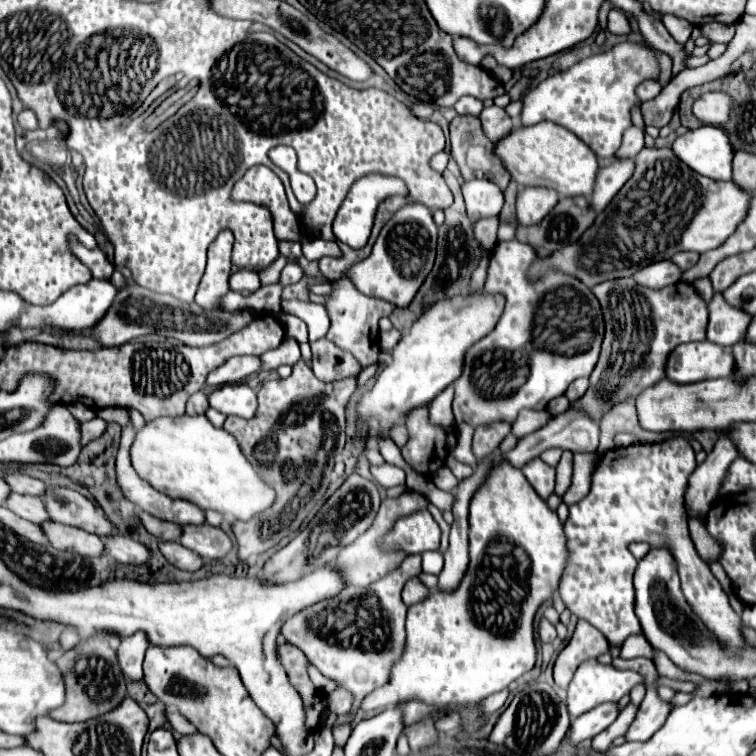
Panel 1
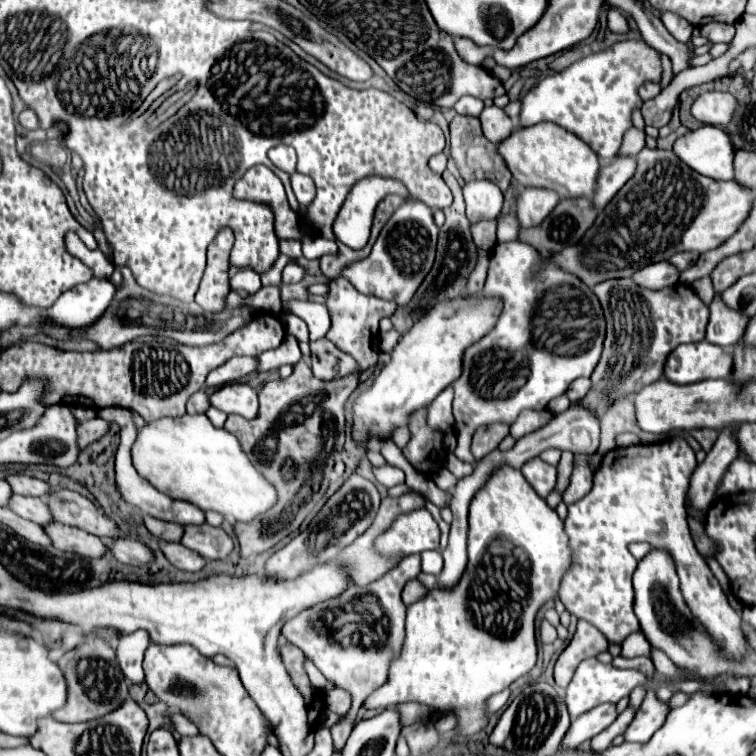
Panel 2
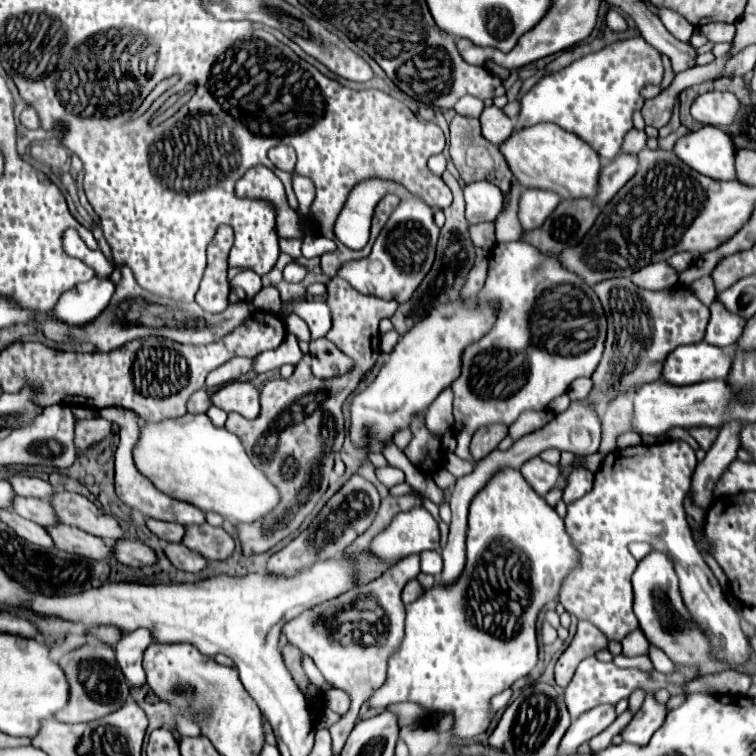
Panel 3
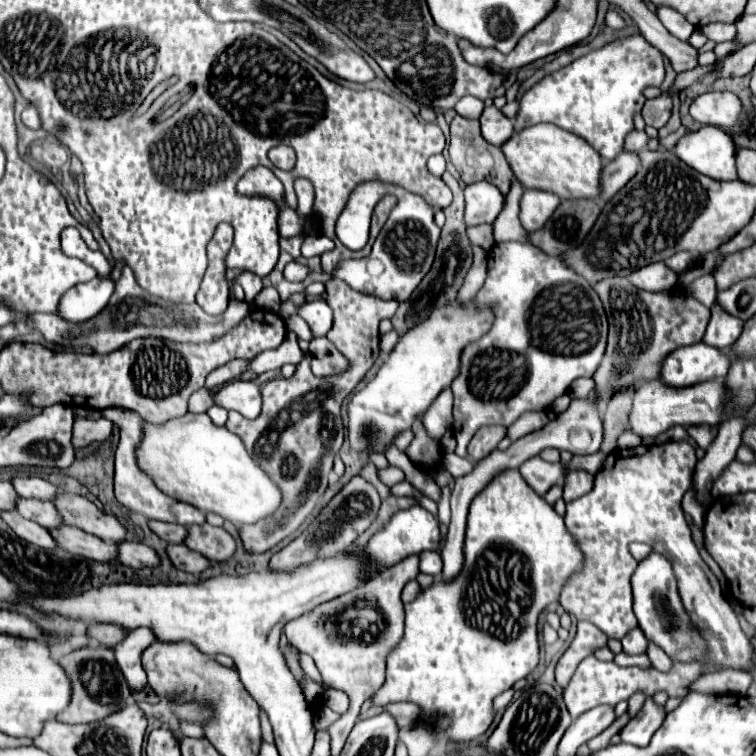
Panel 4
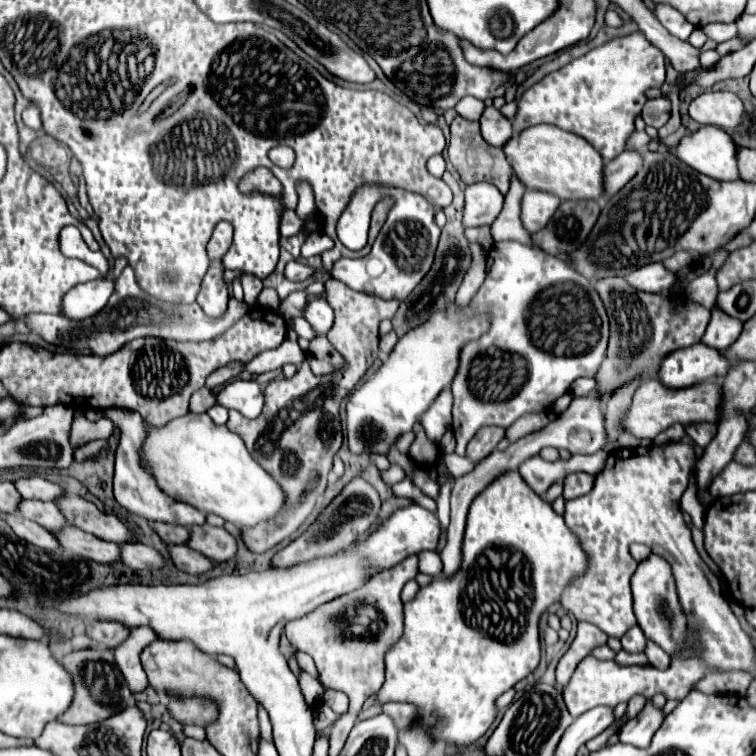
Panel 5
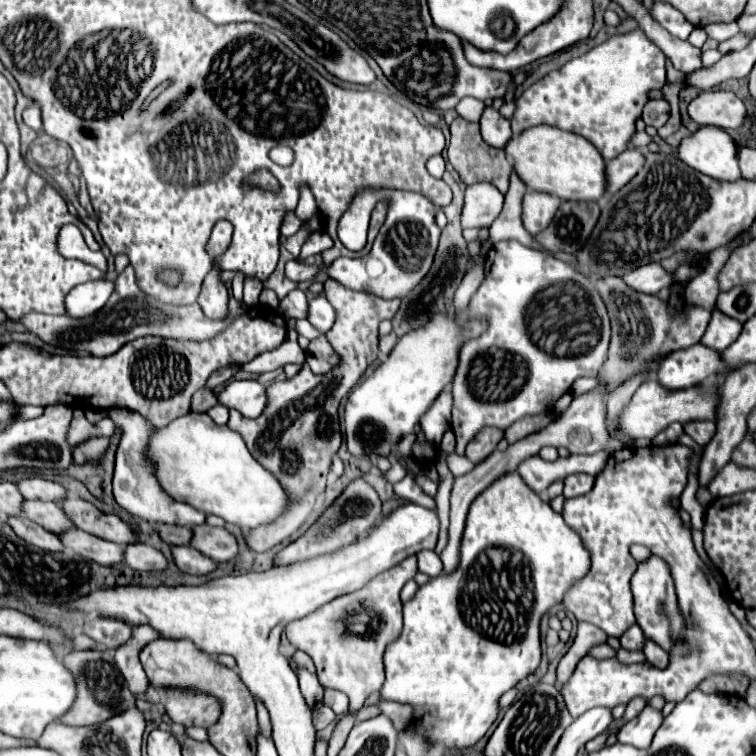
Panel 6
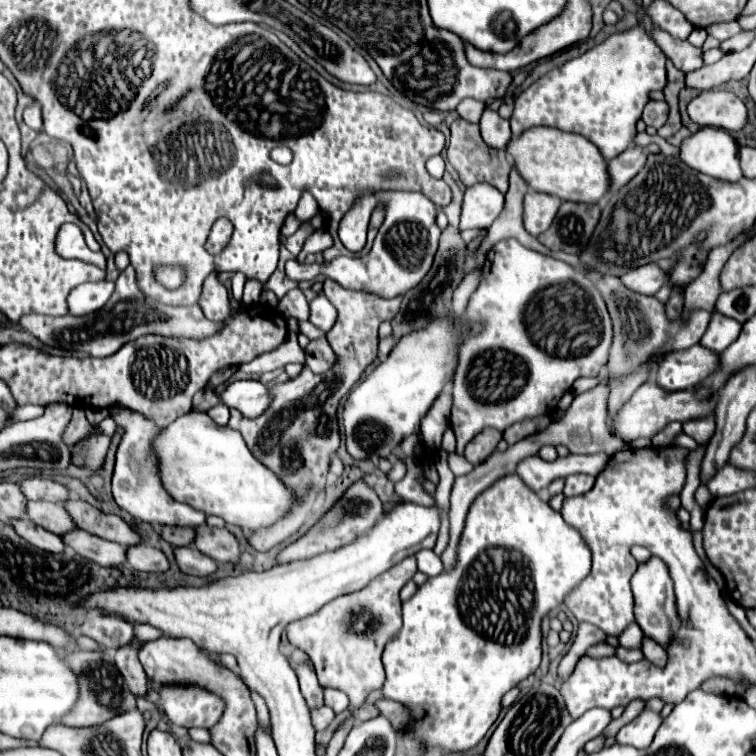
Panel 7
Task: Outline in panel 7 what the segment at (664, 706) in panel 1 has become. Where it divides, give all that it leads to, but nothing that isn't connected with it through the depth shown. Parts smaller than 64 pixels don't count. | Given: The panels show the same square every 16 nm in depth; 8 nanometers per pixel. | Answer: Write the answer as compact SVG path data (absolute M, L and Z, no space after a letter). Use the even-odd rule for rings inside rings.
M644 710L636 720L626 724L624 728L620 728L620 732L616 734L616 742L628 744L634 748L648 748L660 724L662 724L660 714Z

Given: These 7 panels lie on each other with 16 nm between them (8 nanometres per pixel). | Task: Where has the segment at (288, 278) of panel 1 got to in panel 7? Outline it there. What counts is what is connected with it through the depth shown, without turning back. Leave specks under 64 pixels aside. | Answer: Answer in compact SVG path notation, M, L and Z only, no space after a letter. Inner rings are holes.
M384 192L376 200L384 206L386 218L376 234L372 250L362 258L338 256L332 262L298 264L296 259L288 260L285 273L292 280L314 280L318 276L328 276L344 288L376 292L378 296L392 298L412 290L424 274L428 274L440 238L440 228L436 224L436 206L420 192Z

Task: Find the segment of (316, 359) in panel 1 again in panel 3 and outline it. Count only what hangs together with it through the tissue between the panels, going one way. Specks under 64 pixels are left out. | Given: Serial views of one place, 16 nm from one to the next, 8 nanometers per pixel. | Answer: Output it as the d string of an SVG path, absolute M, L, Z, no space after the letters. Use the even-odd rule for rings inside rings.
M318 338L310 342L310 366L314 376L328 378L348 372L352 362L328 338Z

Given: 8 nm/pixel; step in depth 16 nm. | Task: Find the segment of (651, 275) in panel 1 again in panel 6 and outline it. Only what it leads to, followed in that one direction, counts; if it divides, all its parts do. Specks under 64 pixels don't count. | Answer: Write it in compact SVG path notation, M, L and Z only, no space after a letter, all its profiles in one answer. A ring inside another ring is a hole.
M646 264L646 266L640 266L640 268L624 274L622 280L636 292L656 294L660 288L664 288L672 282L672 276L670 276L670 272L662 270L658 264Z

